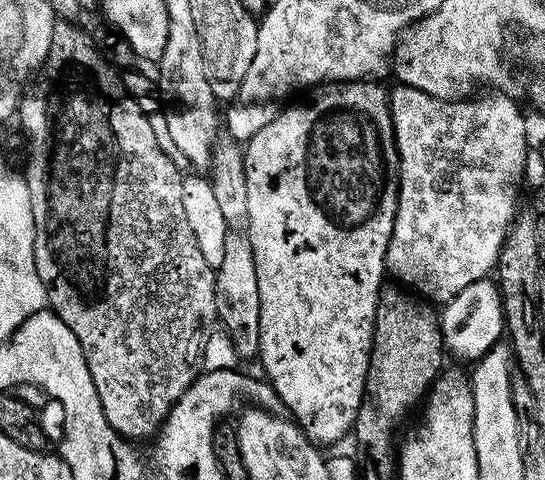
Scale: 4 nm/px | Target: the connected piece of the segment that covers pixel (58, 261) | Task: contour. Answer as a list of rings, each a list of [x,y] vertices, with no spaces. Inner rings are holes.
[[[67,19],[56,20],[53,31],[53,43],[49,47],[49,55],[43,58],[39,86],[35,93],[24,92],[19,102],[17,122],[27,136],[27,169],[25,180],[33,223],[35,224],[35,266],[41,283],[47,289],[47,304],[50,312],[57,320],[65,323],[73,335],[77,335],[77,343],[81,343],[85,363],[89,367],[89,375],[93,375],[93,383],[97,387],[97,399],[101,399],[101,407],[105,411],[105,419],[109,419],[109,427],[119,432],[120,437],[136,439],[147,437],[159,432],[159,426],[167,420],[169,411],[181,399],[181,395],[195,382],[201,372],[203,348],[207,336],[217,325],[217,303],[215,302],[215,269],[201,255],[196,236],[185,217],[184,204],[181,201],[181,187],[184,174],[179,173],[168,150],[157,139],[149,117],[139,106],[139,102],[123,88],[120,74],[114,73],[99,58],[97,50],[81,30]]]

